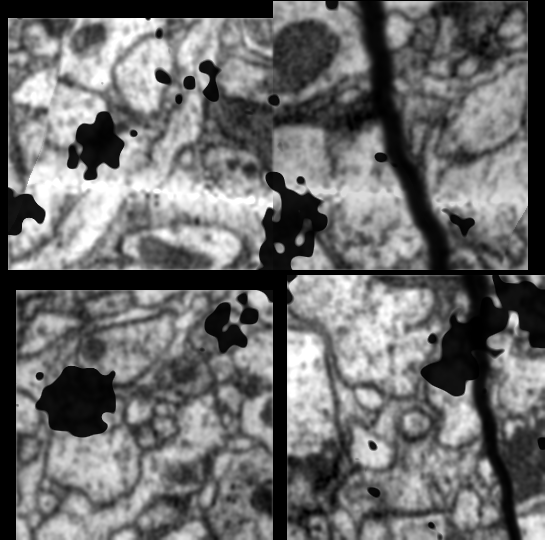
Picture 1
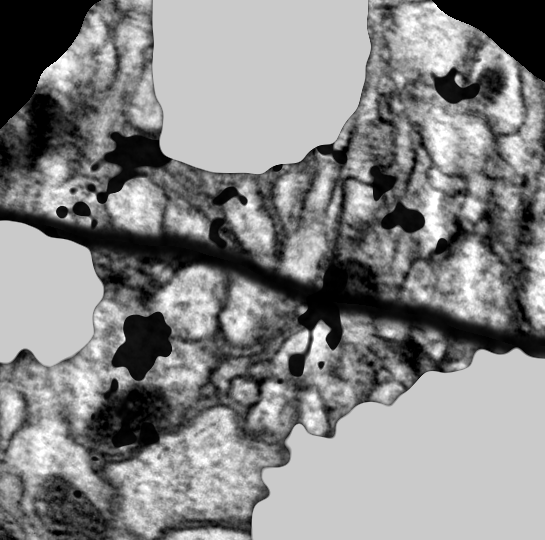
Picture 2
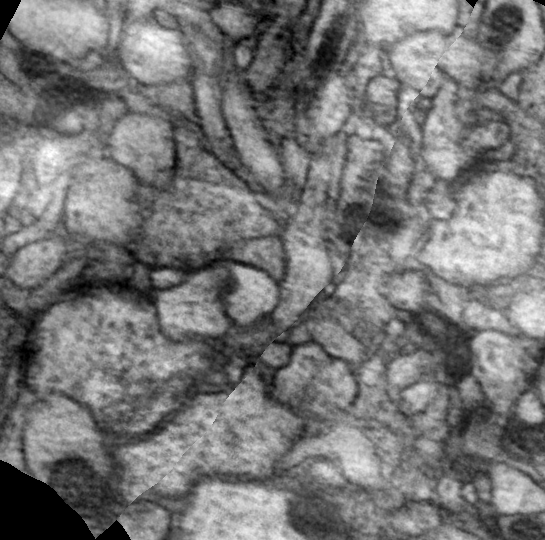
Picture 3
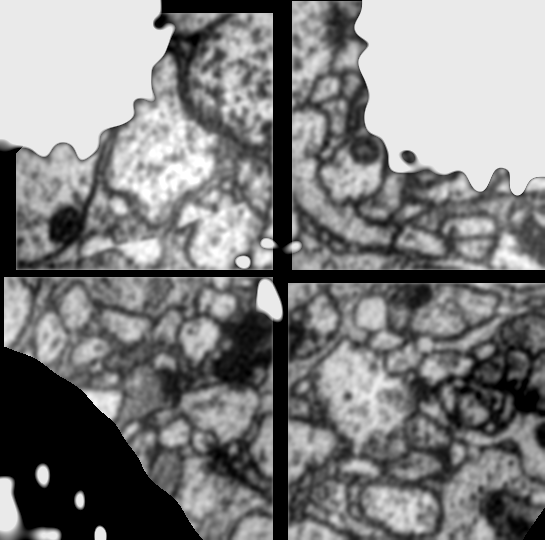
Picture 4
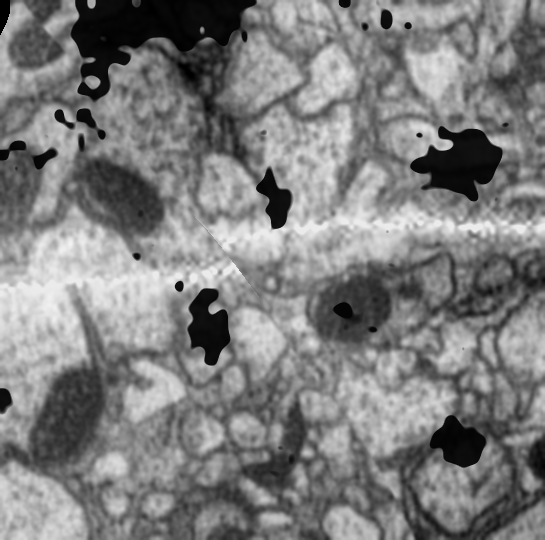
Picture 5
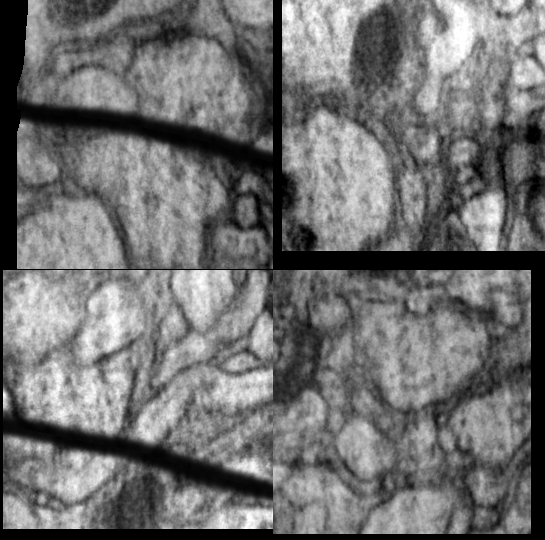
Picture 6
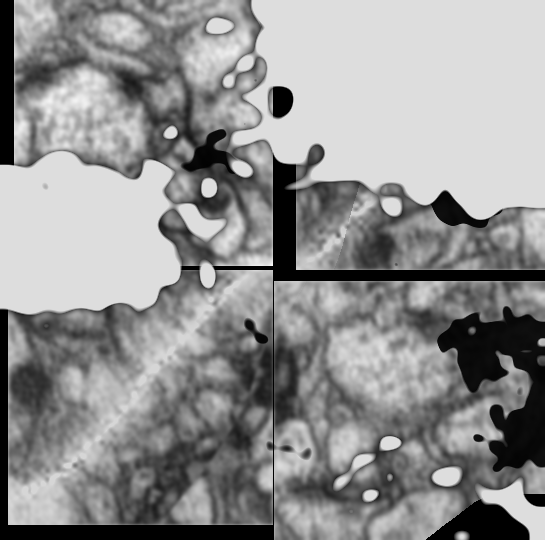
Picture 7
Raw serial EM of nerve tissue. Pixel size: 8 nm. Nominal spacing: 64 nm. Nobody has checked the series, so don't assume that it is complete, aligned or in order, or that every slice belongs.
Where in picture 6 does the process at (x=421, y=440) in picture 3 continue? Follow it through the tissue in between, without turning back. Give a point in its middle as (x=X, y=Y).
(x=492, y=114)

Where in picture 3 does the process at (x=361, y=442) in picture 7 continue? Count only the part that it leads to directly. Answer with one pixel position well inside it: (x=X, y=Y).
(x=540, y=314)

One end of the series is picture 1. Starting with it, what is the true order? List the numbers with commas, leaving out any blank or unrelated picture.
1, 4, 7, 3, 6, 2, 5

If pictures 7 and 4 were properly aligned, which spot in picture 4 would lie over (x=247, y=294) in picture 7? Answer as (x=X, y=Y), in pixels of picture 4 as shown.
(x=307, y=265)

